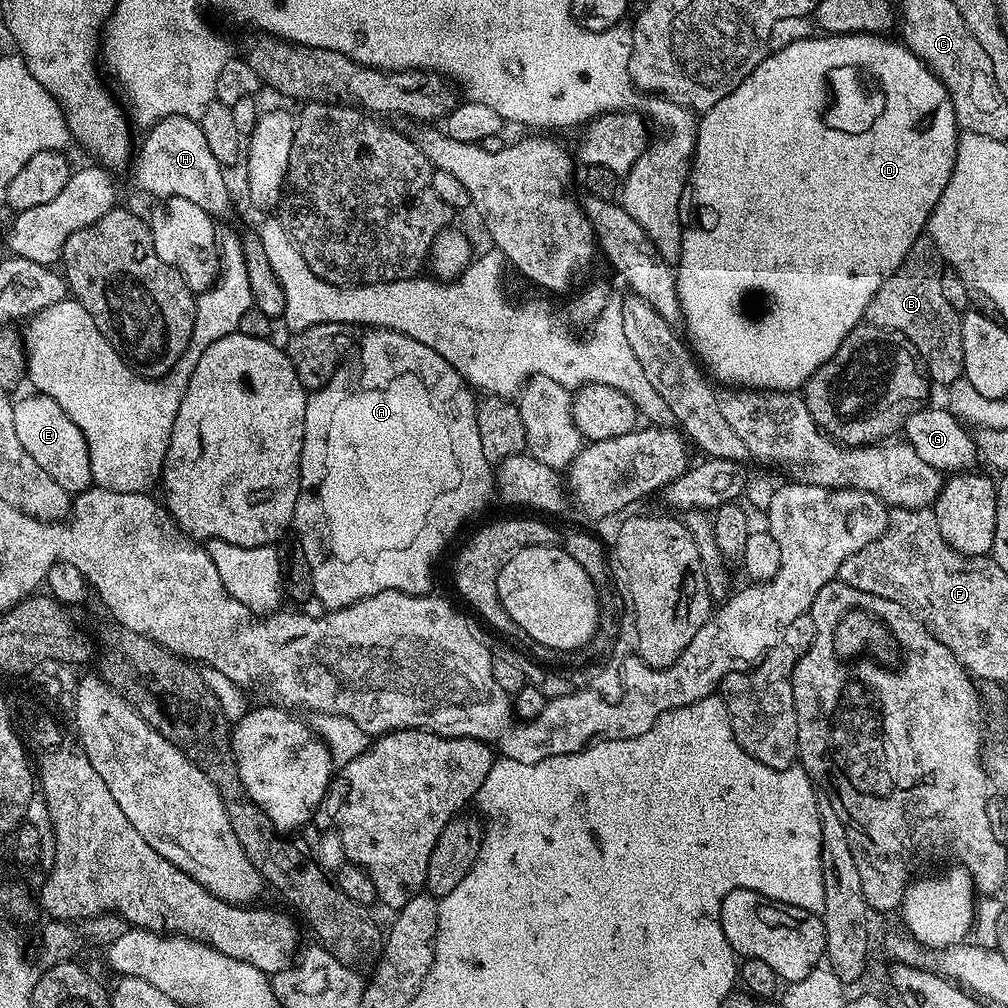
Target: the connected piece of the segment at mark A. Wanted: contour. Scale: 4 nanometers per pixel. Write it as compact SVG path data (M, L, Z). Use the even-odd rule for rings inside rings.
M368 330L365 331L365 336L360 340L360 353L356 356L356 361L347 368L341 366L336 369L331 378L325 382L322 387L315 389L309 395L306 402L306 422L304 423L304 437L302 438L302 454L300 455L300 493L298 494L298 502L294 510L294 518L292 524L294 525L294 532L296 528L296 536L298 539L298 547L306 554L306 562L312 571L312 594L318 601L321 600L328 610L335 610L337 608L345 608L359 600L370 598L374 594L382 594L386 590L394 590L395 592L405 592L411 596L422 596L433 591L432 588L432 567L436 564L436 559L440 556L440 551L447 546L452 540L452 535L471 518L475 512L480 512L488 504L488 499L494 496L494 468L489 464L486 454L482 454L482 438L478 438L478 418L476 417L476 406L478 403L477 397L474 395L473 389L470 387L468 381L464 380L458 374L458 370L454 370L454 366L450 366L450 362L446 362L446 358L442 358L442 354L438 354L435 350L430 350L430 346L422 346L422 342L418 342L409 336L403 336L397 332L390 332L387 330Z

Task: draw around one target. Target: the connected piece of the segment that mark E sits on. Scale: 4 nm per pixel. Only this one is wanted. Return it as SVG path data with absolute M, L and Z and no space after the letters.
M31 394L13 403L14 434L18 434L18 442L22 442L22 450L62 486L62 490L69 494L87 492L93 487L92 471L88 447L81 430L72 419L66 415L60 406L49 396Z

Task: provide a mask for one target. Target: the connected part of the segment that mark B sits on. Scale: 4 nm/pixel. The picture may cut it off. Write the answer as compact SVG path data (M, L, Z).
M920 236L914 246L910 246L906 258L902 258L898 270L894 270L894 274L882 282L878 294L870 298L864 320L876 328L904 336L913 353L926 365L929 381L933 385L949 386L964 375L964 355L961 313L952 308L942 294L942 278L945 275L946 265L938 246L934 246L931 236Z

